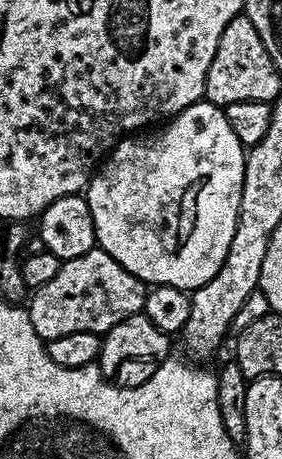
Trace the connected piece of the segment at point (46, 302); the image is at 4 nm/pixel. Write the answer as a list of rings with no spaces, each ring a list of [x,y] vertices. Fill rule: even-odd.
[[[94,246],[89,252],[64,261],[59,274],[55,274],[47,286],[32,289],[27,311],[35,334],[46,342],[63,338],[63,334],[75,334],[78,330],[104,334],[115,326],[115,322],[123,322],[123,318],[131,318],[131,314],[144,309],[146,291],[144,280],[135,278],[135,274],[119,266],[111,254]]]

